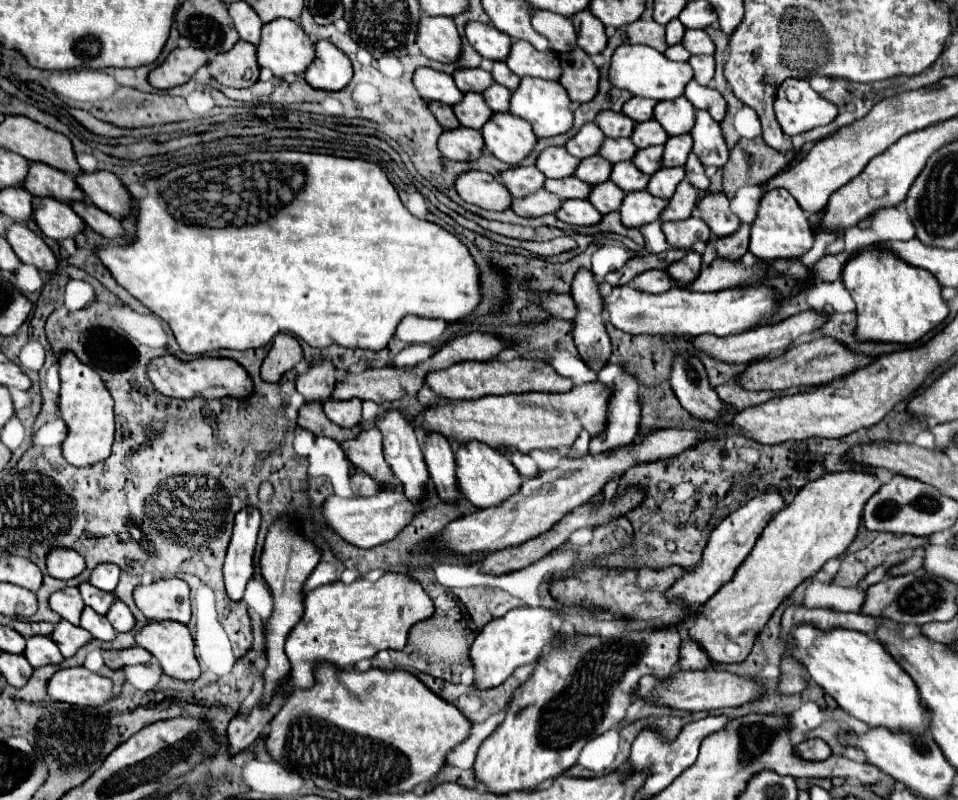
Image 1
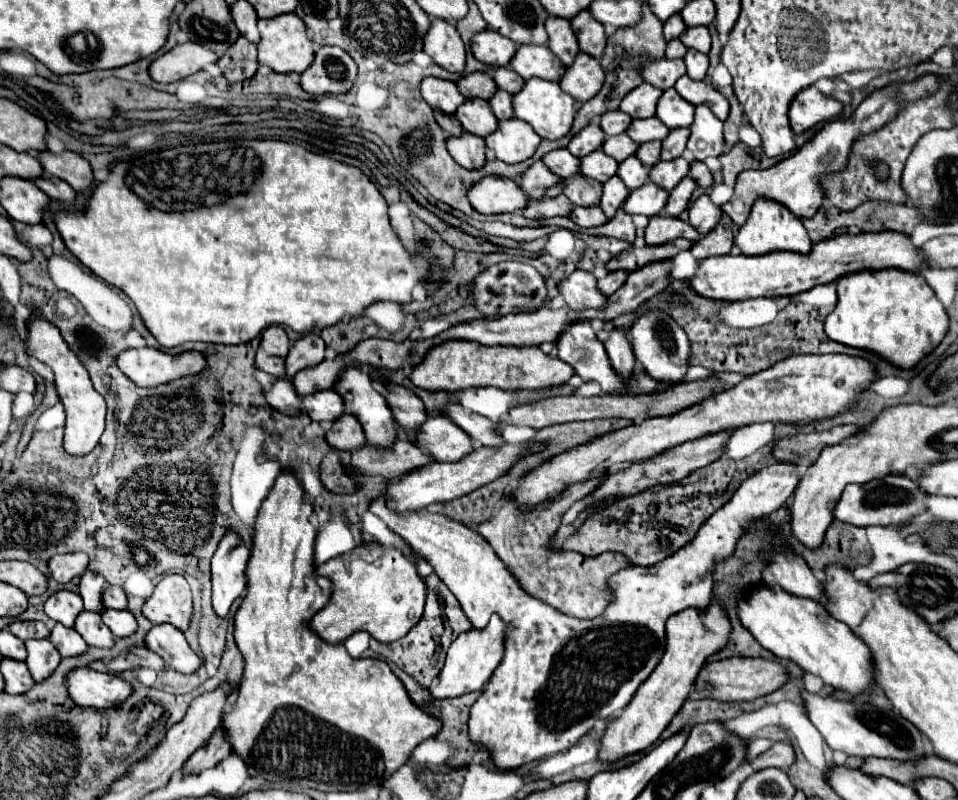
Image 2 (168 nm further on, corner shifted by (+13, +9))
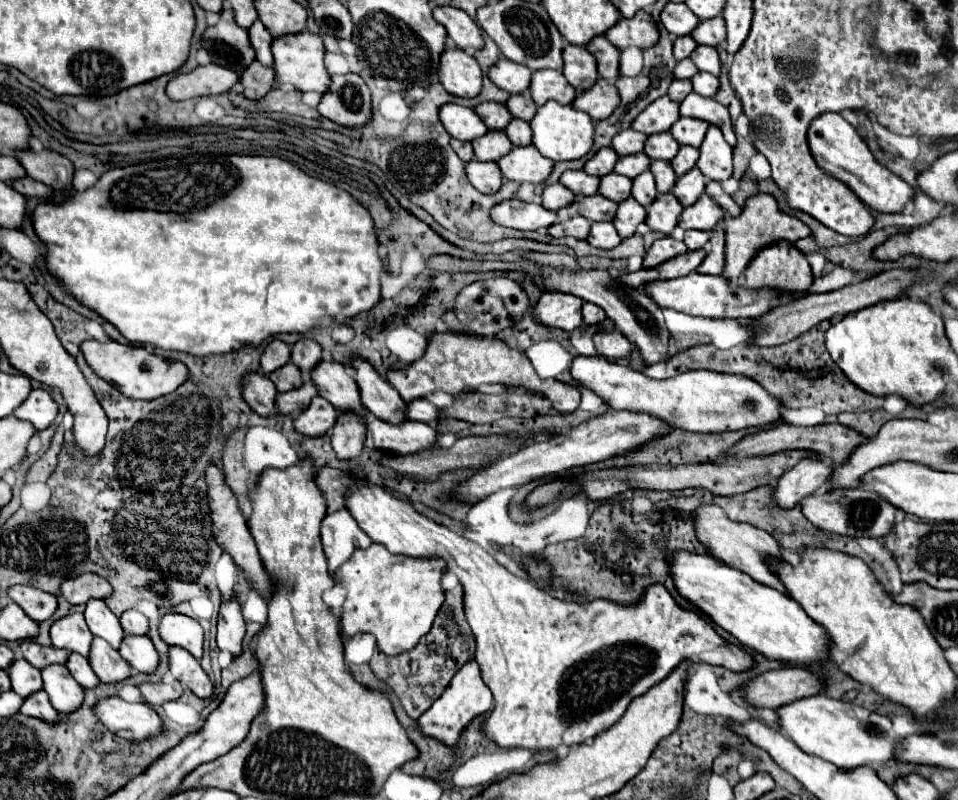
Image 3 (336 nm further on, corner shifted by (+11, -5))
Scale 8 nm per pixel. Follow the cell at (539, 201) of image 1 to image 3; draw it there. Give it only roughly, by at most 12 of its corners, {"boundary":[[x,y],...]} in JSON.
{"boundary":[[581,216],[557,222],[547,232],[553,238],[587,238],[589,220]]}

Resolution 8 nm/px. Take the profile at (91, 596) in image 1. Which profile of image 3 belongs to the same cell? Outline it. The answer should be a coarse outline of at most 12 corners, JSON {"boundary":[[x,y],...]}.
{"boundary":[[137,610],[121,616],[121,626],[131,636],[147,636],[149,620]]}

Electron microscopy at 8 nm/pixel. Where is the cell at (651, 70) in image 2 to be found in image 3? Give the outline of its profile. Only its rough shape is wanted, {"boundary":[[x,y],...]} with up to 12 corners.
{"boundary":[[673,80],[671,100],[685,100],[693,92],[691,80]]}

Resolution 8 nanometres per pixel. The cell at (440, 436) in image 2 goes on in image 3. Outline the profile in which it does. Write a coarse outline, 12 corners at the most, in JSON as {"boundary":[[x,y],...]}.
{"boundary":[[367,422],[365,446],[415,454],[437,446],[423,422]]}

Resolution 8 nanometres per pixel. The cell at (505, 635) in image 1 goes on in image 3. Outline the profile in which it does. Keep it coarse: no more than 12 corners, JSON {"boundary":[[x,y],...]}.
{"boundary":[[471,660],[419,718],[423,736],[455,748],[473,718],[491,710]]}

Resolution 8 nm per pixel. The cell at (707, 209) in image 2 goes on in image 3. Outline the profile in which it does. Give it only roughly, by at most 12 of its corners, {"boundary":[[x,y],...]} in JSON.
{"boundary":[[687,230],[683,242],[687,250],[707,244],[709,232]]}

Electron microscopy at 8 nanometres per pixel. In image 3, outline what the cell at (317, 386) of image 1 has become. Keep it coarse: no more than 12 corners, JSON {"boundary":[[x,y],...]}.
{"boundary":[[309,338],[291,348],[291,362],[309,372],[321,362],[321,346]]}

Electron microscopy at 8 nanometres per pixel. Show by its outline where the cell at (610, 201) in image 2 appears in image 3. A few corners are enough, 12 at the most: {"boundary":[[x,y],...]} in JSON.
{"boundary":[[635,198],[619,202],[613,224],[621,238],[637,232],[647,210]]}

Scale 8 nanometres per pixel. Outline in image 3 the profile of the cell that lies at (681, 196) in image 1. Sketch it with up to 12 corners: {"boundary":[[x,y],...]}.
{"boundary":[[707,194],[681,214],[683,230],[713,230],[725,212]]}

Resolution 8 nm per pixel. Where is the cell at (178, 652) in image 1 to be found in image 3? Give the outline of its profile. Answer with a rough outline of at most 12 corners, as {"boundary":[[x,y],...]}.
{"boundary":[[169,648],[171,674],[199,698],[213,682],[183,648]]}

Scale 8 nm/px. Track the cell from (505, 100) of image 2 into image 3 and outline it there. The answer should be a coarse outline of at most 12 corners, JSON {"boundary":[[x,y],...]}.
{"boundary":[[511,120],[505,130],[515,146],[527,146],[533,140],[529,124]]}

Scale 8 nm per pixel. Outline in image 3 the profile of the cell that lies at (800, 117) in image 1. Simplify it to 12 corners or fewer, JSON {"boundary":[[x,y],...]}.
{"boundary":[[841,114],[811,124],[815,162],[871,210],[899,214],[915,190],[875,160]]}

